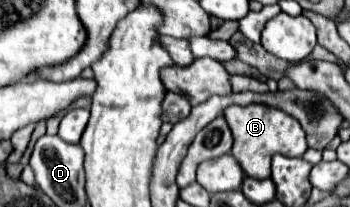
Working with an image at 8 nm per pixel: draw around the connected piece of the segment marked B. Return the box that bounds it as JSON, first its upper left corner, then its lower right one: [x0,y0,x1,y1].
[223,104,307,178]

